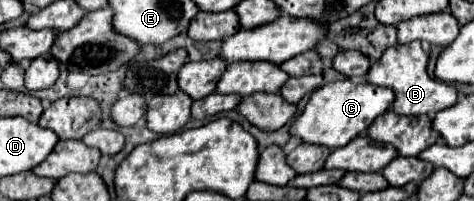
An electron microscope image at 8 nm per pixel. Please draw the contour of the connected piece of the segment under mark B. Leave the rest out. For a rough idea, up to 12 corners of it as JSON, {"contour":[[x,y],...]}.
{"contour":[[421,41],[389,47],[367,81],[395,91],[399,115],[451,107],[457,89],[427,75]]}

